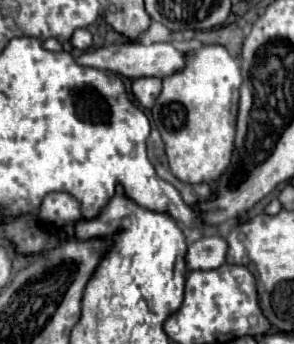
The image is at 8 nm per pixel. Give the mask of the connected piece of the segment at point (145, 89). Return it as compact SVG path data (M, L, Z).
M140 77L132 83L132 95L146 109L152 109L160 91L162 91L162 81L156 77Z

